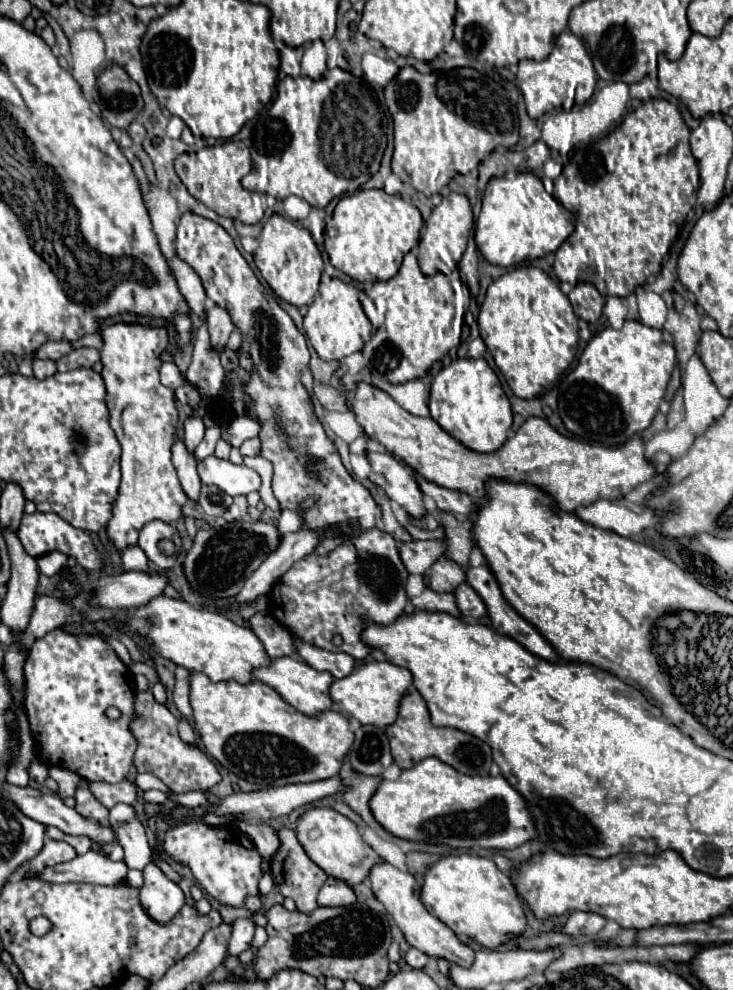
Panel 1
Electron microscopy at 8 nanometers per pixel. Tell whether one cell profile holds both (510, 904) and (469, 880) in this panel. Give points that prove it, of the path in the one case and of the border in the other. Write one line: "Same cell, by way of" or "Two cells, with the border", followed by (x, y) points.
Same cell, by way of (491, 892)

